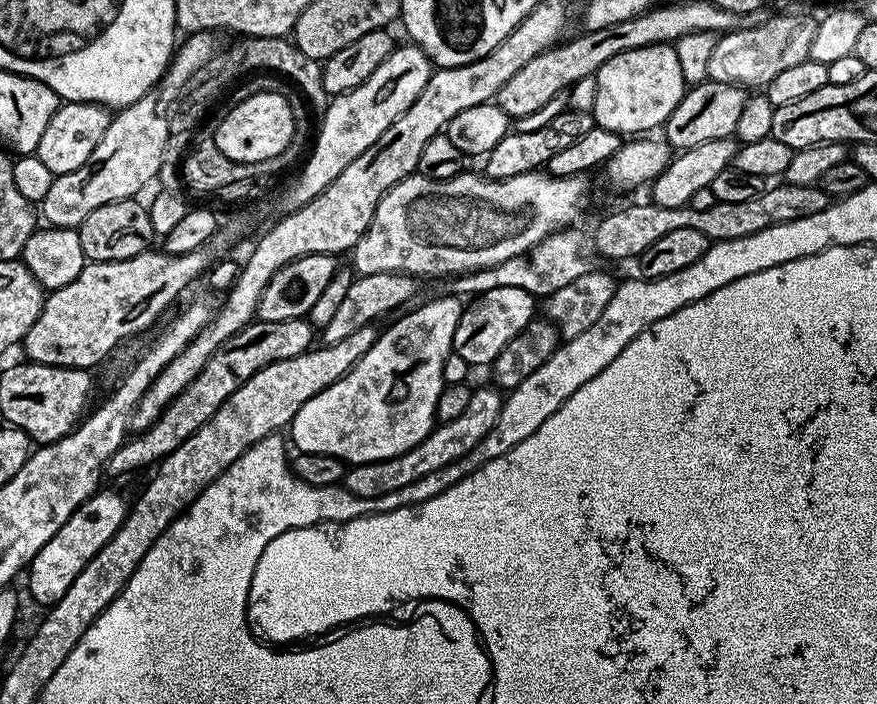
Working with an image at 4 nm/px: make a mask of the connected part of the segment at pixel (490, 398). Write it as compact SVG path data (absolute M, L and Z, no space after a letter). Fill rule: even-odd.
M499 387L476 388L470 398L470 406L459 418L445 424L437 423L418 446L406 450L406 454L398 454L394 458L386 458L369 464L353 464L345 471L342 487L350 490L350 494L358 494L358 498L374 498L379 500L386 494L402 490L402 486L410 486L410 482L418 482L418 478L426 478L426 474L434 474L434 470L442 470L442 466L450 466L450 462L458 462L478 442L482 442L494 430L498 418L502 414L502 406L506 399Z

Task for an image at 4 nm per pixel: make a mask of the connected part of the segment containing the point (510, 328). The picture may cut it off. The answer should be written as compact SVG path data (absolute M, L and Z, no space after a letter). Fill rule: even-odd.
M501 286L498 289L486 290L471 302L473 304L469 303L460 315L458 330L454 330L454 342L452 343L452 350L461 358L466 358L470 366L491 365L498 358L501 350L521 330L533 323L535 316L532 315L535 312L537 315L538 312L538 304L533 295L515 286Z

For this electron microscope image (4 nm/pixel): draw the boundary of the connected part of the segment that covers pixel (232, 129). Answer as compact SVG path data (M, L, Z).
M283 91L256 92L245 100L240 100L220 120L216 128L214 143L216 148L228 160L239 164L246 162L266 162L266 158L274 158L286 150L294 142L297 135L294 126L294 114L290 110L290 102Z

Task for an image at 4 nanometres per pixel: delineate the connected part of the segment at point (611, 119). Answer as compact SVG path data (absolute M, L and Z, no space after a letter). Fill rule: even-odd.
M672 44L626 50L603 64L595 78L596 97L591 114L596 119L596 127L621 134L648 134L651 128L659 129L686 91L682 65Z

